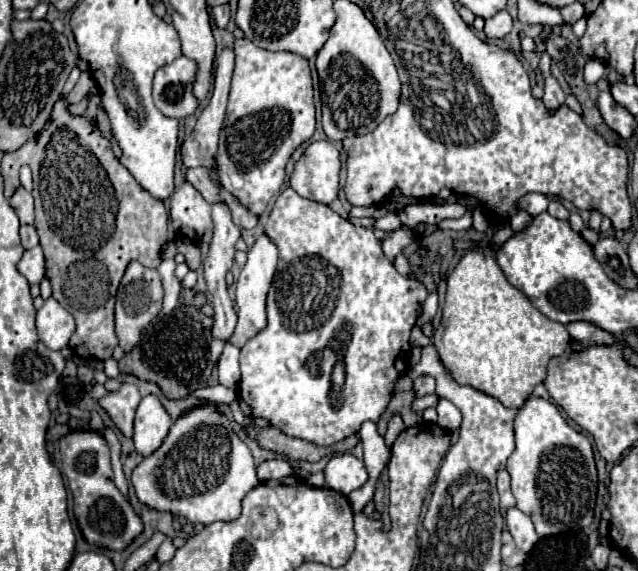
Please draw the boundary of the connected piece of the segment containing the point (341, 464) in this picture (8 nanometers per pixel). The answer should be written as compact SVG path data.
M336 454L324 468L326 474L326 488L336 490L340 494L350 494L366 484L368 472L360 458L354 454Z

